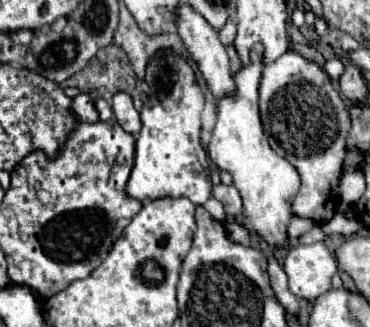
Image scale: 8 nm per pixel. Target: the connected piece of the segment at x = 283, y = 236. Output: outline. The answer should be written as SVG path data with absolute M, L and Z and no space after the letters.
M254 46L250 54L250 66L242 68L236 80L236 96L222 98L218 102L218 120L208 144L210 160L220 168L228 170L234 178L234 186L242 196L244 224L256 230L260 238L268 238L272 248L288 246L288 222L292 218L290 204L300 190L300 176L296 168L278 156L264 136L260 114L258 114L258 84L262 74L262 46Z

